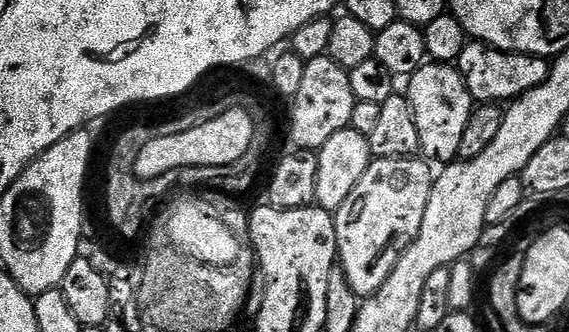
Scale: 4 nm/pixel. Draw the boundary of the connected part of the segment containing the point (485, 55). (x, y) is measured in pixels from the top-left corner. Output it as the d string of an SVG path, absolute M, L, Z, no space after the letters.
M468 41L465 49L461 49L457 66L472 100L479 105L503 105L520 99L525 93L529 93L529 89L537 89L537 85L544 83L551 72L551 63L544 56L498 51L497 48L478 41Z

